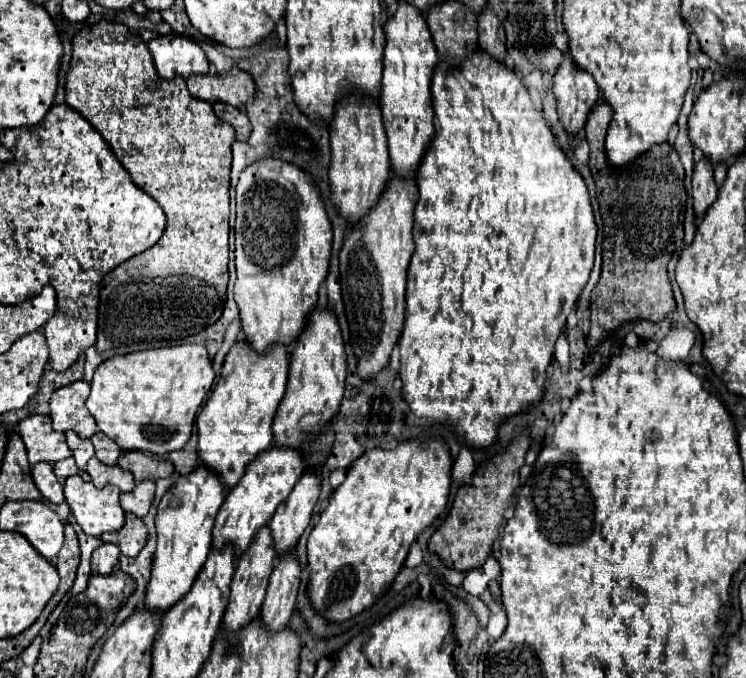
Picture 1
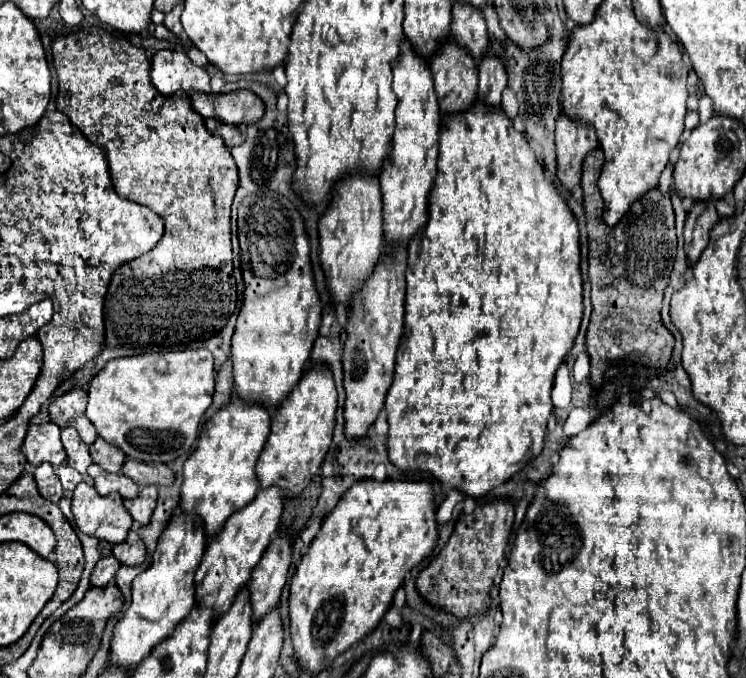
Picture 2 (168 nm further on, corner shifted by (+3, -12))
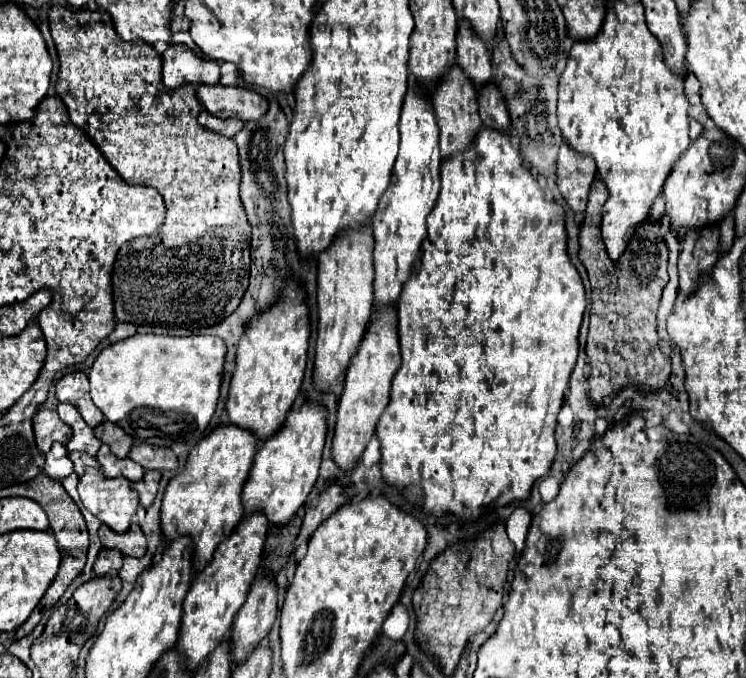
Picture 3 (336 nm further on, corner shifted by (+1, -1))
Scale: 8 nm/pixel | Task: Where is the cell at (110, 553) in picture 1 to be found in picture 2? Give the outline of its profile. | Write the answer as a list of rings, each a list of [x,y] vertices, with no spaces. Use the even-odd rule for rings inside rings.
[[[107,556],[107,558],[101,558],[97,564],[95,564],[95,570],[91,574],[91,584],[93,586],[107,586],[115,580],[115,574],[119,570],[119,560],[115,560],[113,556]]]

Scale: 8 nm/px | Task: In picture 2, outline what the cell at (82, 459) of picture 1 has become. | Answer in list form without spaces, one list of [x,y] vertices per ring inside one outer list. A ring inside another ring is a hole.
[[[61,428],[61,440],[63,440],[65,452],[67,452],[67,464],[73,466],[75,470],[79,470],[81,474],[85,474],[85,470],[93,464],[93,460],[89,456],[89,446],[83,444],[83,440],[75,432],[75,428]]]

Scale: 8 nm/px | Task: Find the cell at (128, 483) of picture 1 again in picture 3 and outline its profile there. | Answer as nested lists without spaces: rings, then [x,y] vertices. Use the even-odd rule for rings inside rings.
[[[101,445],[101,449],[97,451],[95,459],[99,461],[101,473],[105,477],[127,477],[129,481],[135,483],[135,481],[141,481],[141,477],[145,473],[141,469],[141,465],[137,465],[133,459],[129,459],[129,457],[125,457],[125,459],[113,457],[113,453],[109,451],[107,445]]]

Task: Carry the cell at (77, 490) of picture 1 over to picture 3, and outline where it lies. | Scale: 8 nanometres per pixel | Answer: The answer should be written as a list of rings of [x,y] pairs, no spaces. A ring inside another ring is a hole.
[[[87,469],[79,479],[77,491],[83,505],[115,533],[125,533],[125,529],[129,529],[139,497],[125,477],[107,479],[101,471]]]

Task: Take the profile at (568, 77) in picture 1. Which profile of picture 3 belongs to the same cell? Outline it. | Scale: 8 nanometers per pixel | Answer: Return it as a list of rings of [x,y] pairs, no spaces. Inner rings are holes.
[[[567,143],[561,145],[557,159],[557,185],[575,213],[583,213],[587,207],[587,195],[595,169],[597,167],[591,155],[581,155],[579,151],[569,149]]]

